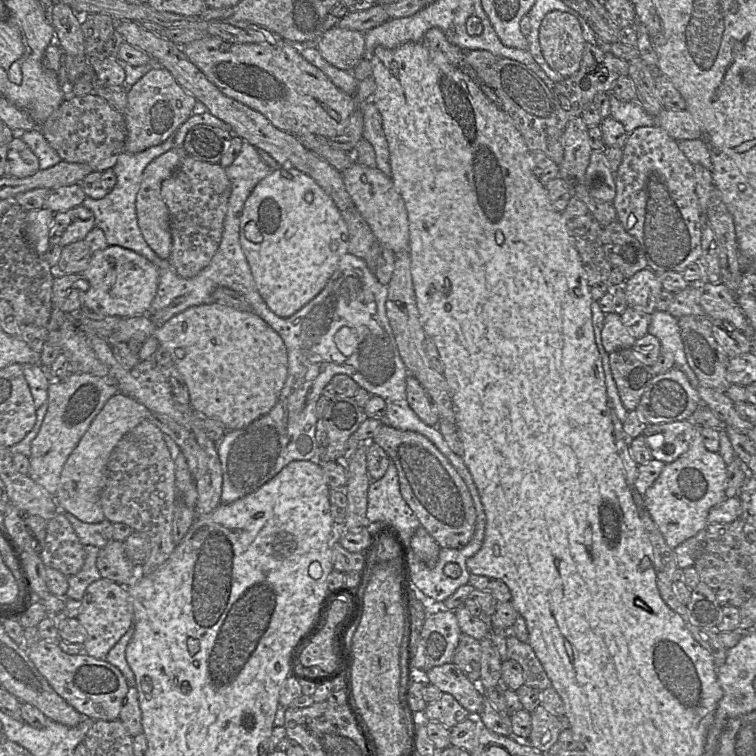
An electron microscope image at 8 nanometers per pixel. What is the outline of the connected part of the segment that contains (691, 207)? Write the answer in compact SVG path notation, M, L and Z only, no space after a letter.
M656 124L636 128L629 133L622 148L622 160L614 178L616 192L612 204L617 213L617 220L639 242L647 260L647 268L655 273L665 271L681 273L700 258L701 229L706 222L695 192L693 164L679 148L675 139Z

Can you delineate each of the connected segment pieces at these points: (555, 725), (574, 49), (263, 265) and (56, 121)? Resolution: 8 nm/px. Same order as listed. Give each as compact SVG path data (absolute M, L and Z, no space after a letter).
M540 704L531 713L532 730L528 737L531 746L546 754L559 741L560 721L558 716Z
M558 10L546 14L539 29L539 43L547 64L564 78L579 70L586 41L573 15Z
M281 167L261 180L246 200L240 244L262 299L277 316L288 318L322 291L342 256L349 253L349 230L334 200L314 179L296 168Z
M95 94L68 95L59 109L40 127L50 146L62 161L88 164L95 172L113 169L124 151L126 122L124 115Z

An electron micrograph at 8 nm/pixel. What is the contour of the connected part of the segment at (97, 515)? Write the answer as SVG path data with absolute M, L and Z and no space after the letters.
M121 392L106 402L63 466L54 495L61 511L69 512L85 523L101 523L106 519L100 494L106 482L109 457L118 442L143 420L147 420L149 413L143 404Z

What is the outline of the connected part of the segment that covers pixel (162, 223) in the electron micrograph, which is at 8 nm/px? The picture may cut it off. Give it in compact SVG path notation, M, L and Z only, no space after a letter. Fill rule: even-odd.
M182 146L175 147L151 161L142 174L142 181L136 198L138 225L149 247L161 259L169 259L172 249L169 210L161 197L161 186L165 179L173 175L182 159L187 155Z

